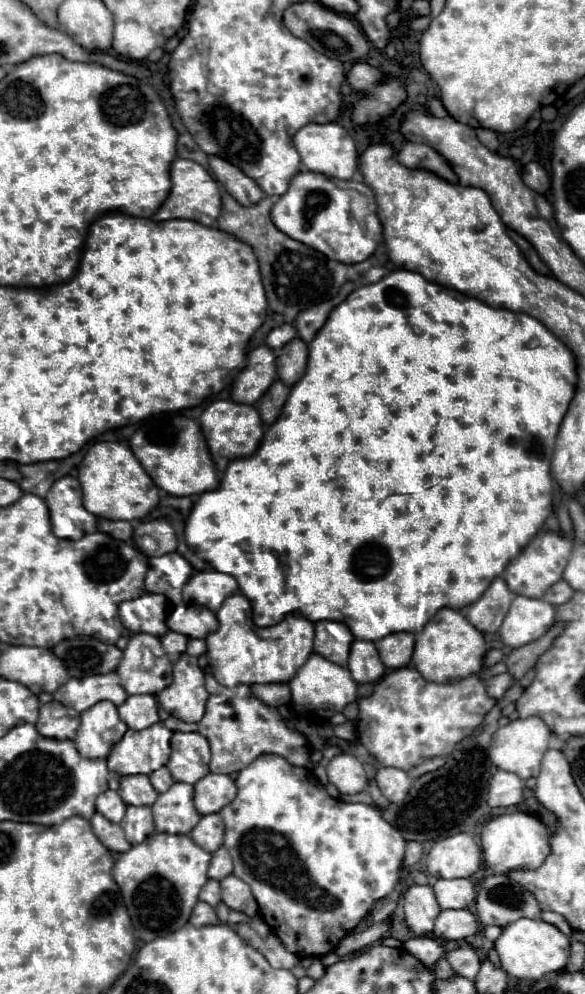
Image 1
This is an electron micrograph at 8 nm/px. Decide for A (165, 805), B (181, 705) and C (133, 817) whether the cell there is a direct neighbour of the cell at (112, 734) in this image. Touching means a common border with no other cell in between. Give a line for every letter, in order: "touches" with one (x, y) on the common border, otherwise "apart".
A: apart
B: apart
C: apart

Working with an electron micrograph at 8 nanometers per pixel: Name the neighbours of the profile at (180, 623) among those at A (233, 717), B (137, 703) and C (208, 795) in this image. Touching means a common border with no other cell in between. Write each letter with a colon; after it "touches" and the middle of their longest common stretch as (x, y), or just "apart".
A: apart
B: apart
C: apart

